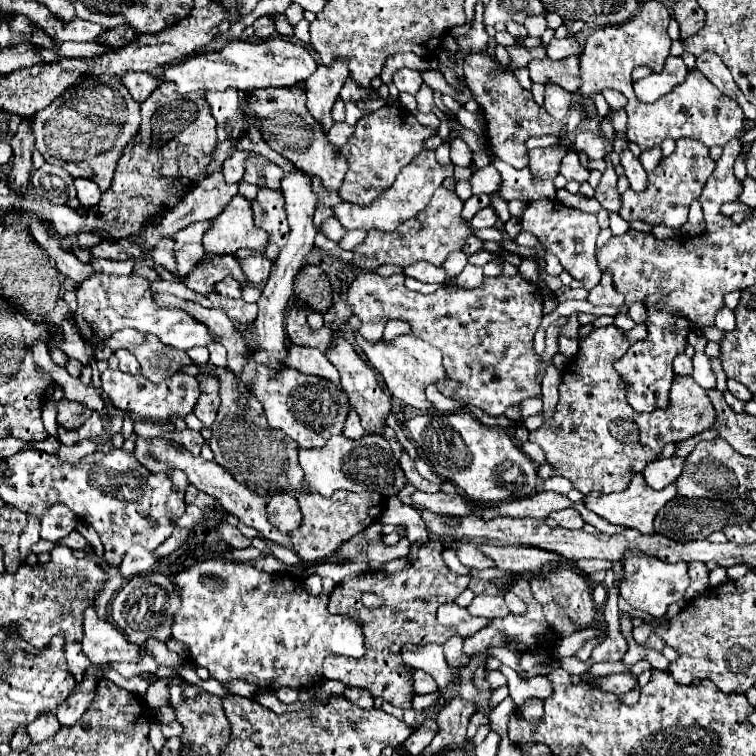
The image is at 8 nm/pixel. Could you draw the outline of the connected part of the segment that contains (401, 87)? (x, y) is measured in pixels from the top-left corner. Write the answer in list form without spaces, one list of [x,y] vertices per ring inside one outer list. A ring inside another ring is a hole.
[[[401,68],[393,74],[393,84],[397,86],[399,92],[409,92],[409,94],[417,94],[423,80],[421,80],[421,74],[417,70],[409,70],[409,68]]]

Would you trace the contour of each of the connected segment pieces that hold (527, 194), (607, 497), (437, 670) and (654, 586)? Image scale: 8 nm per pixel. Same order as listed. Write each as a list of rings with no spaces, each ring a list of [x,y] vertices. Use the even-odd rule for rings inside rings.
[[[491,160],[491,166],[495,166],[499,170],[499,174],[501,174],[501,170],[503,170],[503,174],[511,174],[511,176],[503,176],[507,180],[503,180],[503,186],[497,190],[497,196],[503,198],[505,202],[520,200],[529,204],[535,200],[543,200],[543,198],[555,200],[557,190],[553,186],[553,180],[533,179],[527,167],[515,169],[513,166],[507,166],[505,162],[499,162],[499,160]],[[505,168],[511,168],[511,172],[505,172]]]
[[[635,474],[635,478],[631,478],[629,486],[623,492],[615,492],[615,494],[603,494],[603,492],[591,492],[583,498],[583,504],[587,510],[595,512],[597,516],[601,516],[603,520],[611,522],[611,524],[623,524],[627,528],[635,528],[641,534],[651,534],[653,532],[653,518],[659,512],[659,508],[663,508],[671,498],[675,498],[677,486],[671,484],[663,490],[651,490],[641,474]]]
[[[405,644],[403,660],[407,666],[431,674],[439,688],[445,688],[457,680],[457,672],[445,662],[441,644]]]
[[[625,550],[623,552],[623,582],[621,582],[621,596],[635,608],[641,610],[653,618],[663,618],[667,614],[667,608],[673,602],[683,600],[687,588],[689,588],[689,574],[687,574],[687,562],[679,564],[667,564],[659,558],[653,558],[649,554],[643,554],[639,550]]]

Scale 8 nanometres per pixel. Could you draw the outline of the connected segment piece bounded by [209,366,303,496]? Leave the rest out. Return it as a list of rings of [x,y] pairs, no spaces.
[[[215,366],[213,376],[219,380],[221,396],[221,406],[217,412],[217,420],[211,426],[213,434],[209,440],[211,450],[215,454],[215,462],[229,470],[237,482],[245,484],[259,496],[265,496],[267,488],[297,490],[303,484],[303,470],[297,464],[297,442],[281,430],[275,430],[267,424],[263,406],[253,396],[247,398],[247,406],[241,406],[237,402],[243,396],[243,392],[237,384],[235,374],[229,368]]]

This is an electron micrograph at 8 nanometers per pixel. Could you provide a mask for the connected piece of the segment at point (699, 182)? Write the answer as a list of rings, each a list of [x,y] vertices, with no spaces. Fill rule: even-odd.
[[[691,138],[677,140],[677,148],[671,156],[661,158],[653,172],[647,172],[647,188],[643,192],[633,192],[631,188],[623,194],[623,206],[619,216],[627,222],[643,220],[647,224],[663,224],[669,228],[681,228],[687,222],[689,204],[699,198],[707,178],[715,170],[715,162],[709,158],[709,148]]]

